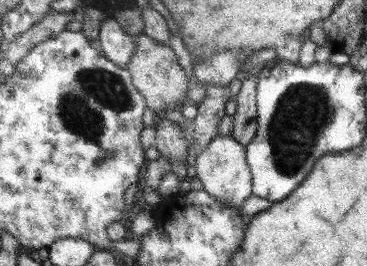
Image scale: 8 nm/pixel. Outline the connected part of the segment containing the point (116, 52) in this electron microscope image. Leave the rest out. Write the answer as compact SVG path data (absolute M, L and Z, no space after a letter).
M112 17L103 20L99 29L97 38L107 59L119 67L126 67L133 57L136 39L128 36Z

